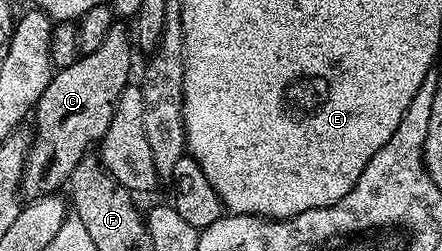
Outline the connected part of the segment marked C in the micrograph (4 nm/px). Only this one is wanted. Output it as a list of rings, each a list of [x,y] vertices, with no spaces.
[[[113,24],[108,33],[108,39],[94,52],[80,54],[70,68],[56,70],[52,75],[50,84],[46,84],[46,92],[36,101],[34,119],[36,118],[36,131],[32,134],[32,143],[27,143],[24,171],[20,176],[19,193],[25,199],[35,200],[55,195],[60,185],[67,183],[72,177],[74,168],[85,161],[88,145],[99,143],[101,136],[110,128],[112,113],[116,107],[118,96],[125,86],[129,85],[128,73],[132,70],[133,43],[130,34],[120,24]]]

